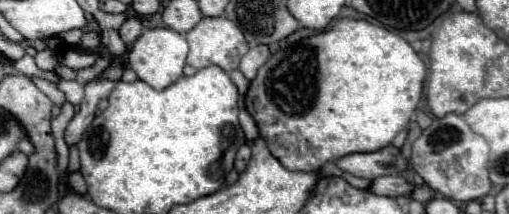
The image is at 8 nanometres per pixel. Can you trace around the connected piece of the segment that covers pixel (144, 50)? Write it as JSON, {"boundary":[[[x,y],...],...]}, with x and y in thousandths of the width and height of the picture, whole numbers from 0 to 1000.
{"boundary":[[[308,126],[308,136],[289,136],[285,154],[269,173],[269,192],[261,201],[250,257],[250,294],[277,379],[297,397],[301,416],[324,416],[360,350],[367,238],[371,238],[371,210],[367,210],[363,164],[328,126]]]}

